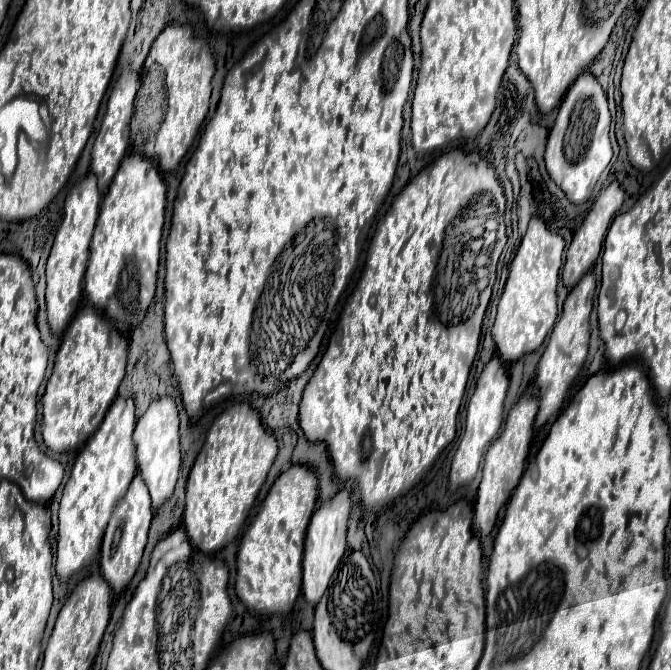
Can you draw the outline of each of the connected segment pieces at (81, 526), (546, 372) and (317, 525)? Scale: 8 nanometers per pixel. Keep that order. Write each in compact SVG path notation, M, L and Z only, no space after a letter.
M118 397L98 431L88 439L84 449L78 453L72 467L70 479L64 487L60 501L60 529L58 529L58 559L56 573L60 581L68 581L72 573L90 565L100 553L102 537L110 515L116 503L126 495L134 475L136 475L136 457L132 433L136 427L134 399Z
M586 273L580 283L570 291L564 303L564 313L560 321L554 325L550 341L542 353L542 359L538 363L538 373L536 373L536 389L540 397L540 409L536 415L534 429L540 429L550 415L554 415L568 393L570 383L576 379L580 373L586 357L588 357L588 339L590 339L590 311L592 311L592 301L594 301L594 291L596 291L596 279L592 273Z
M342 489L340 493L336 493L336 497L322 503L322 507L318 507L312 515L312 521L310 521L308 533L306 533L306 547L304 547L304 561L302 561L302 567L304 567L302 593L304 593L306 601L312 605L316 605L322 599L338 563L344 557L348 515L350 515L350 491L348 489Z

